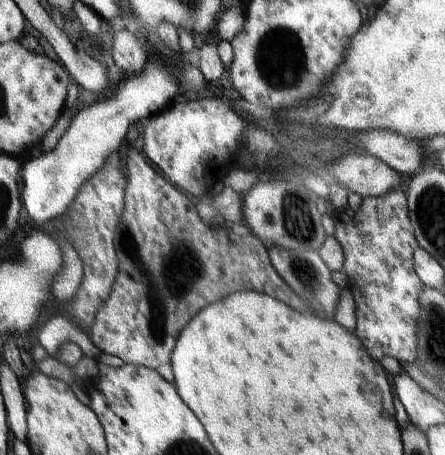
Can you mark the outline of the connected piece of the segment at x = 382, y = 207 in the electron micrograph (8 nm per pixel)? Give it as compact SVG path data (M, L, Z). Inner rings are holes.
M400 186L381 197L363 197L357 210L351 208L342 210L342 214L338 214L338 220L335 222L333 237L343 248L345 255L343 269L349 280L352 280L354 286L352 291L356 290L358 294L355 302L354 333L365 346L368 356L379 363L384 356L390 356L400 364L414 363L417 360L417 319L421 313L419 298L425 286L414 270L413 252L417 240L409 217L406 195ZM356 262L362 268L362 272L356 272Z

